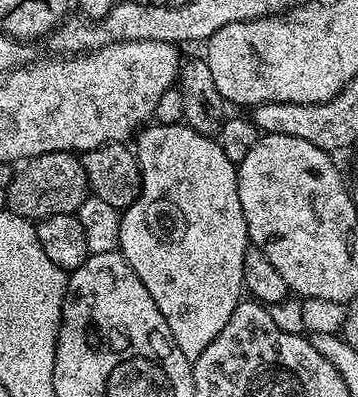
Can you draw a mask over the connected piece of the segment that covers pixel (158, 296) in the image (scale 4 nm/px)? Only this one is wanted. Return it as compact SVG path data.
M184 123L176 125L146 124L136 134L136 141L135 156L141 172L141 191L121 213L121 226L117 232L119 252L125 256L127 263L135 271L135 275L139 275L139 279L143 283L143 287L147 287L151 299L155 299L155 307L159 307L159 315L163 315L169 328L169 336L173 338L179 351L183 351L183 355L192 363L197 360L199 355L203 355L207 343L211 343L215 339L215 335L219 335L219 331L227 325L231 311L235 311L236 305L243 299L245 287L243 283L243 255L251 248L251 242L247 231L247 219L243 219L243 207L239 203L237 165L233 164L231 159L227 159L213 137L204 137L199 131L195 131Z

